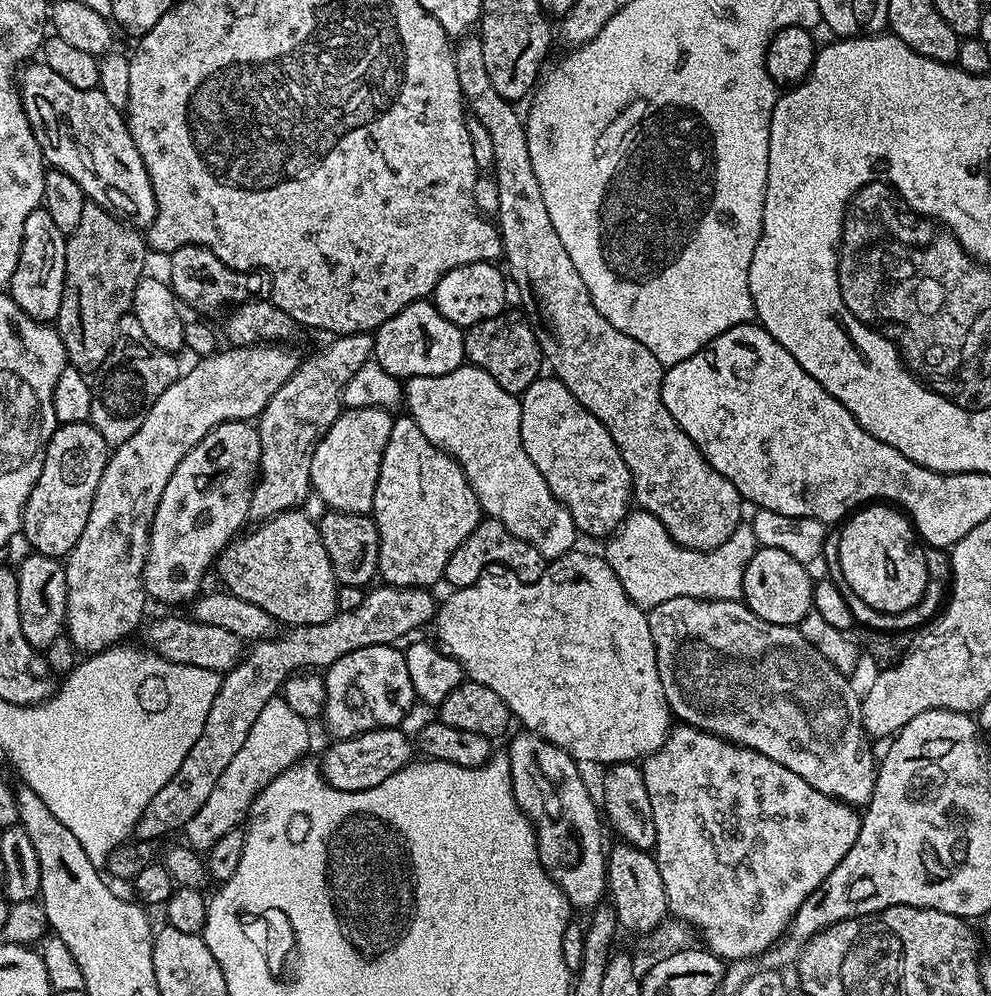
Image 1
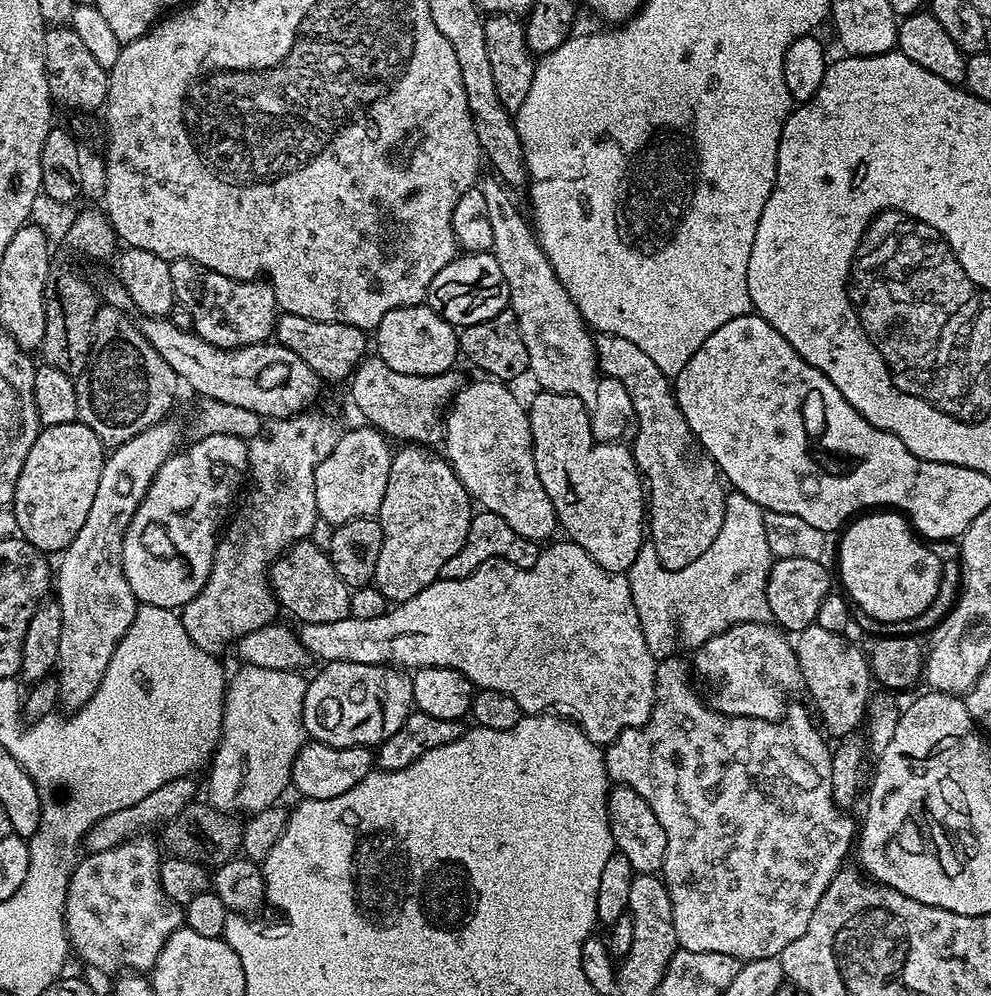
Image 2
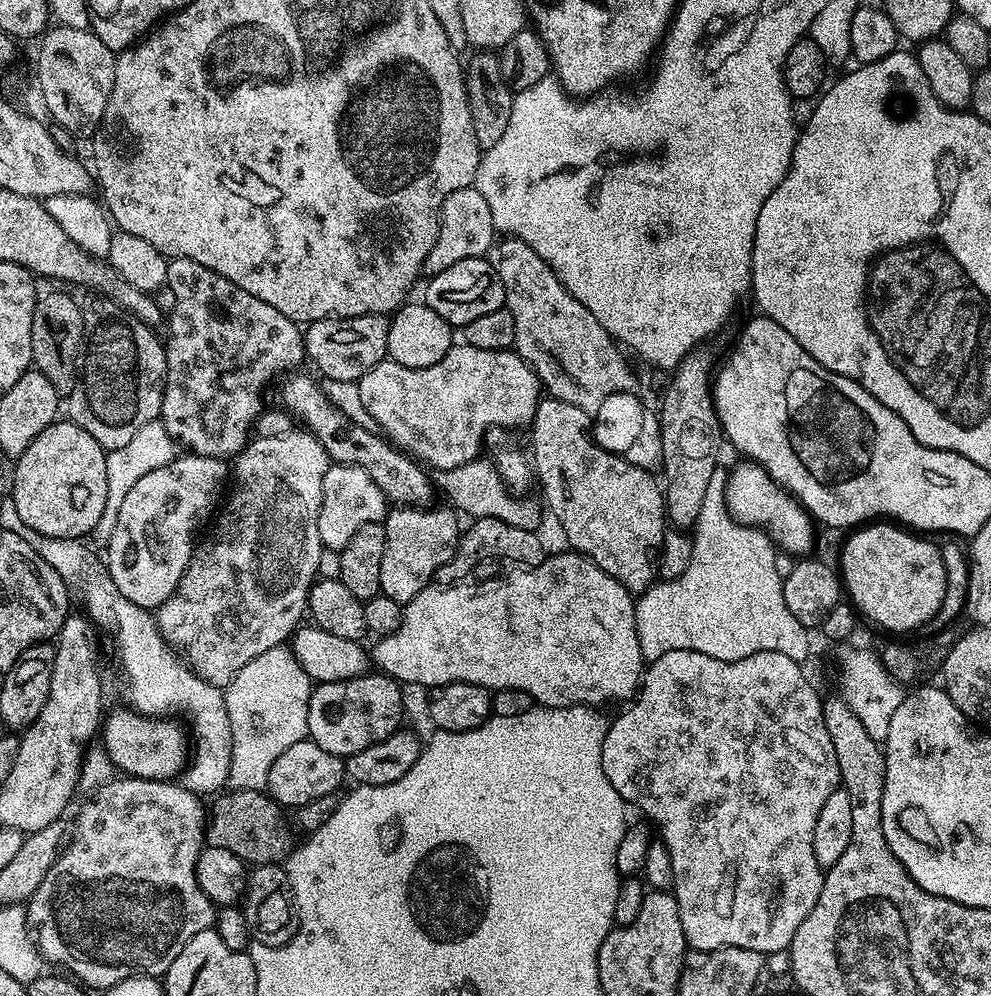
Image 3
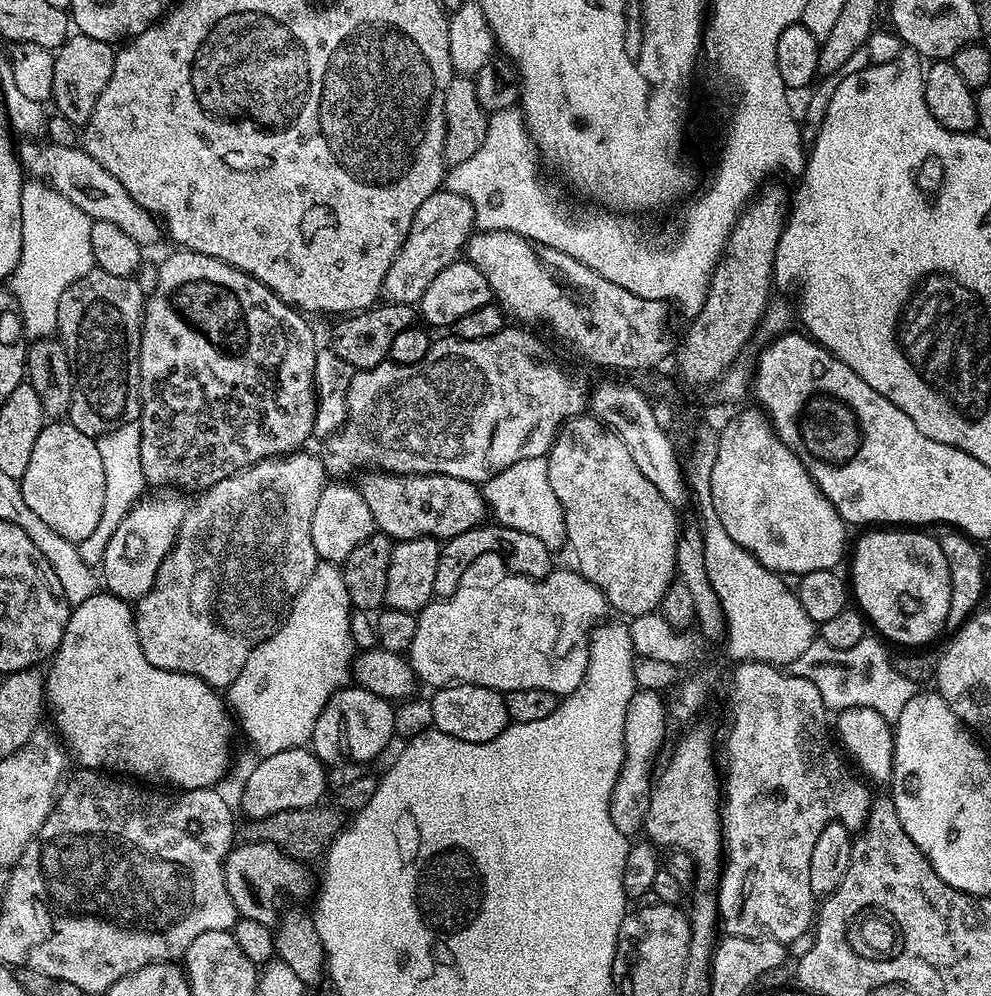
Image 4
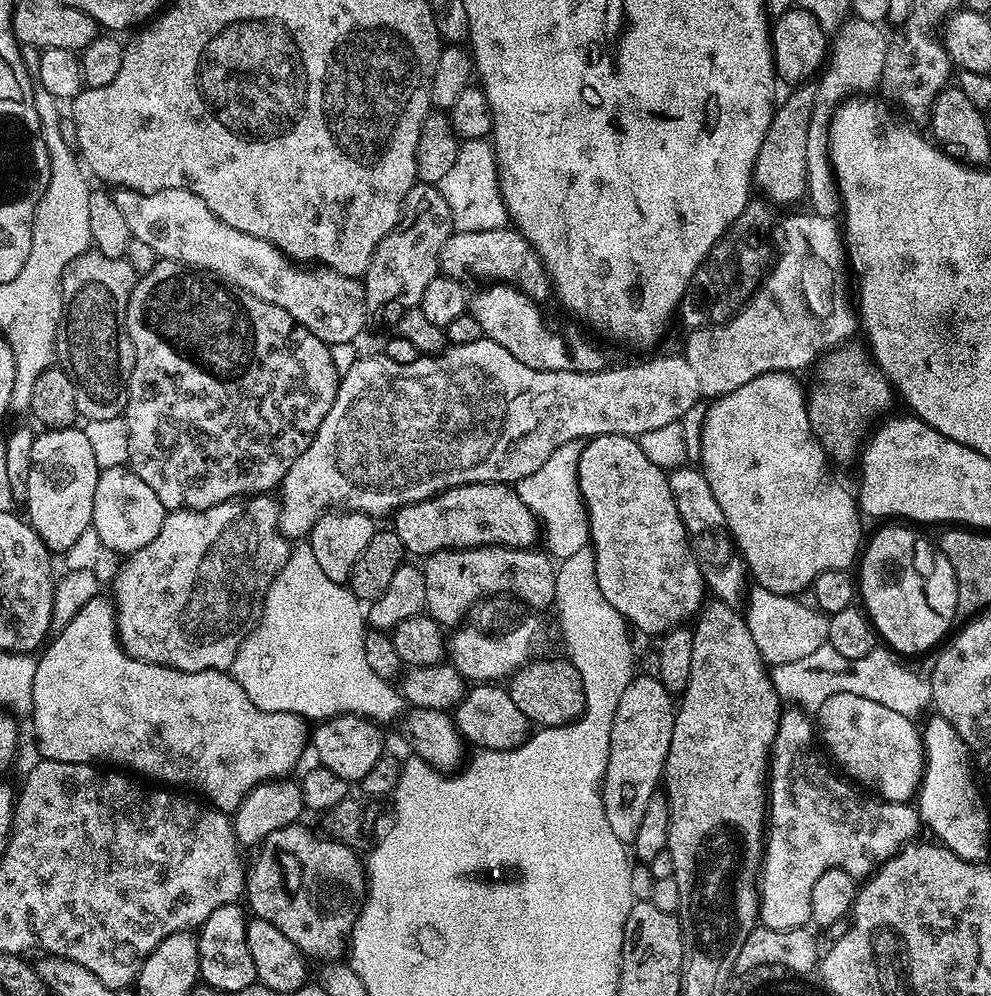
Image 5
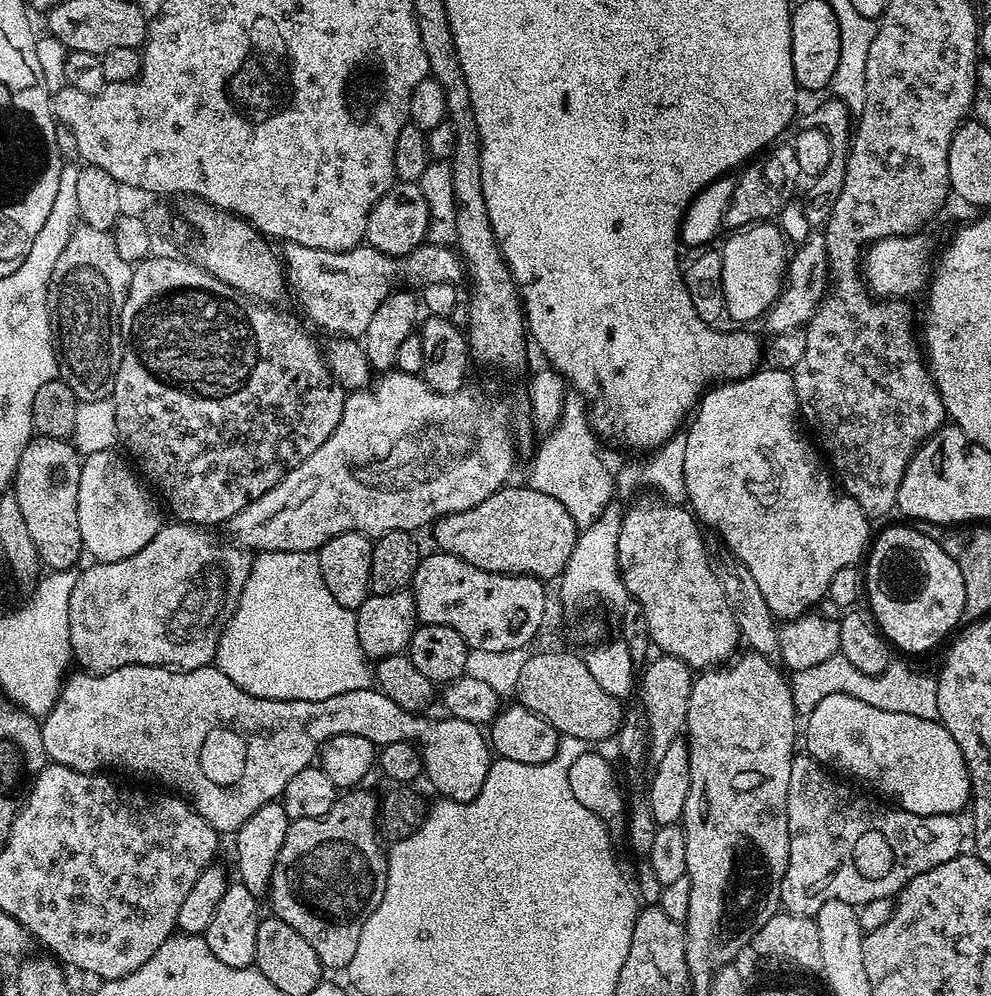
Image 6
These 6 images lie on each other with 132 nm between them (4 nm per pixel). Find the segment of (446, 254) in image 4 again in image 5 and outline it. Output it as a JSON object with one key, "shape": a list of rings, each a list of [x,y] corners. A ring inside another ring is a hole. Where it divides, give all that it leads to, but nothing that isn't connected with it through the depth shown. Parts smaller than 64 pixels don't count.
{"shape":[[[418,182],[410,194],[406,194],[396,229],[382,238],[362,277],[365,313],[371,319],[373,316],[380,320],[383,316],[395,318],[408,308],[419,308],[426,286],[430,286],[440,272],[440,251],[453,231],[450,206],[446,206],[446,198],[442,198],[439,187]]]}

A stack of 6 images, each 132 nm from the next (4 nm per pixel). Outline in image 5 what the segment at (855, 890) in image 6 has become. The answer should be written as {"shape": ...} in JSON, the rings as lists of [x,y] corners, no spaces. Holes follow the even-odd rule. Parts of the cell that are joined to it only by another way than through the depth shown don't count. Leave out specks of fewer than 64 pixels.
{"shape":[[[785,707],[781,711],[780,725],[772,743],[766,781],[762,924],[770,930],[794,930],[805,927],[811,921],[810,890],[814,890],[814,882],[818,882],[819,875],[828,868],[844,868],[846,874],[853,878],[867,878],[904,845],[913,843],[917,839],[916,831],[921,831],[922,828],[920,813],[911,803],[891,804],[888,800],[857,790],[847,779],[833,771],[822,752],[820,757],[819,751],[821,749],[818,747],[818,733],[813,717],[800,707]]]}

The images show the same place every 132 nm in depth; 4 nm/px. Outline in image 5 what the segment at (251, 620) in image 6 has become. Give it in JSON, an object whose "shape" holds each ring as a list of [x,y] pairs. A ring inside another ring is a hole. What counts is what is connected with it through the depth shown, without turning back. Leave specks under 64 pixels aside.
{"shape":[[[304,546],[304,548],[298,549],[295,547],[289,553],[286,566],[282,566],[280,573],[272,579],[272,584],[268,588],[268,597],[264,600],[264,612],[260,616],[260,622],[253,628],[252,633],[244,638],[232,663],[230,674],[236,679],[238,686],[242,686],[242,690],[246,690],[246,698],[250,698],[250,702],[254,702],[254,706],[258,706],[258,710],[263,712],[289,712],[295,716],[302,716],[309,722],[329,720],[332,716],[344,716],[348,712],[352,712],[355,716],[366,716],[381,726],[387,726],[391,720],[398,719],[397,721],[399,721],[405,715],[406,701],[395,683],[378,678],[378,674],[374,674],[374,670],[370,670],[370,666],[366,662],[365,631],[366,612],[362,607],[362,601],[354,595],[351,587],[348,584],[330,582],[330,578],[326,578],[326,574],[320,572],[318,561],[314,559],[311,547]]]}

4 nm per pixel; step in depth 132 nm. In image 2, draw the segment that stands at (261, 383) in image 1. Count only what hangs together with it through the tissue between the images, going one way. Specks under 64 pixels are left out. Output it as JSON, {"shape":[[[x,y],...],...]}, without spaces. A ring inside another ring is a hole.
{"shape":[[[161,422],[150,426],[142,434],[130,438],[125,444],[117,444],[107,453],[104,465],[98,478],[98,494],[94,494],[94,503],[90,505],[90,514],[86,514],[86,522],[78,534],[74,534],[74,542],[65,548],[59,557],[60,569],[54,572],[54,596],[62,614],[62,638],[58,638],[58,675],[60,678],[60,704],[75,710],[86,706],[90,698],[98,690],[102,682],[102,674],[106,674],[106,666],[110,666],[110,658],[122,642],[126,630],[134,622],[138,601],[130,590],[130,582],[126,582],[126,574],[122,566],[122,546],[124,535],[146,494],[152,485],[152,479],[161,466],[174,455],[180,440],[180,432],[169,422]]]}

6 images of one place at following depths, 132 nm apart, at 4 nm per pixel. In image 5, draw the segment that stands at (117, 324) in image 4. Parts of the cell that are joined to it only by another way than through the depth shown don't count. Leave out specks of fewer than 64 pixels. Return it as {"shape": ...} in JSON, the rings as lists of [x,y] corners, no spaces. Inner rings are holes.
{"shape":[[[89,250],[80,256],[75,256],[75,258],[70,262],[70,266],[66,266],[66,270],[62,274],[62,282],[60,283],[60,293],[62,294],[62,314],[60,315],[56,330],[56,360],[58,361],[59,367],[63,368],[64,373],[67,374],[76,384],[79,392],[79,395],[76,397],[76,411],[85,421],[114,418],[115,416],[123,416],[124,414],[128,379],[134,370],[134,362],[136,361],[134,346],[130,342],[130,334],[128,333],[128,327],[126,326],[126,306],[128,305],[128,299],[134,290],[137,279],[138,275],[131,268],[131,264],[128,260],[125,258],[106,258],[106,254],[102,254],[95,250]]]}

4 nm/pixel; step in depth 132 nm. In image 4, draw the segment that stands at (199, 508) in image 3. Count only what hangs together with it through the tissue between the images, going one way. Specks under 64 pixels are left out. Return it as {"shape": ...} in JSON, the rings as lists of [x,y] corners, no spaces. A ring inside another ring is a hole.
{"shape":[[[180,490],[149,491],[133,504],[132,509],[126,514],[126,518],[122,518],[122,522],[118,522],[118,530],[114,530],[114,534],[110,534],[110,542],[106,542],[106,554],[102,565],[102,571],[104,571],[104,576],[102,572],[102,584],[119,600],[129,602],[140,600],[156,585],[158,566],[162,566],[166,554],[171,550],[172,543],[176,541],[176,535],[182,526],[182,518],[188,512],[190,500],[189,497],[184,496],[187,495]]]}

